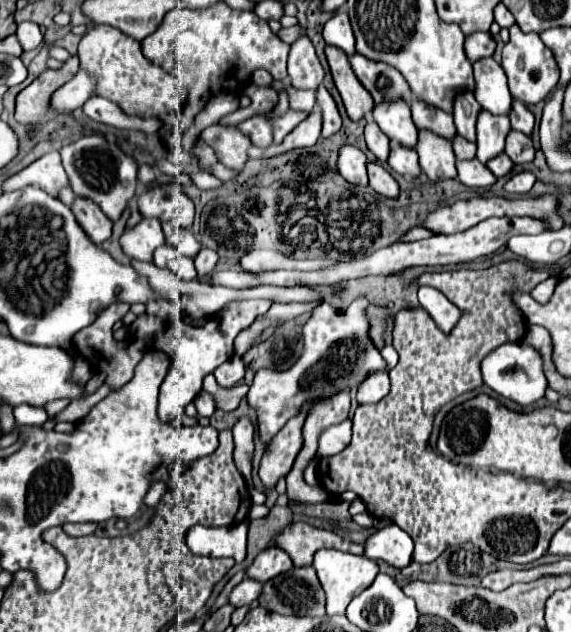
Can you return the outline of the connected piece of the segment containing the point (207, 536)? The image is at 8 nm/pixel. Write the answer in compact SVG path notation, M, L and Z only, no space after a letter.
M248 521L224 527L194 525L186 535L186 545L192 553L204 557L232 557L242 563L246 557Z

